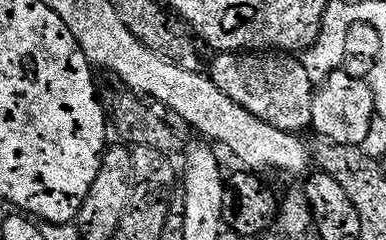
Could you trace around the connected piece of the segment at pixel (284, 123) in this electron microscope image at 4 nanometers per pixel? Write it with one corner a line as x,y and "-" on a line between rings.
222,52
215,57
211,80
234,103
242,105
258,119
291,133
303,133
312,128
312,76
288,54
237,54

